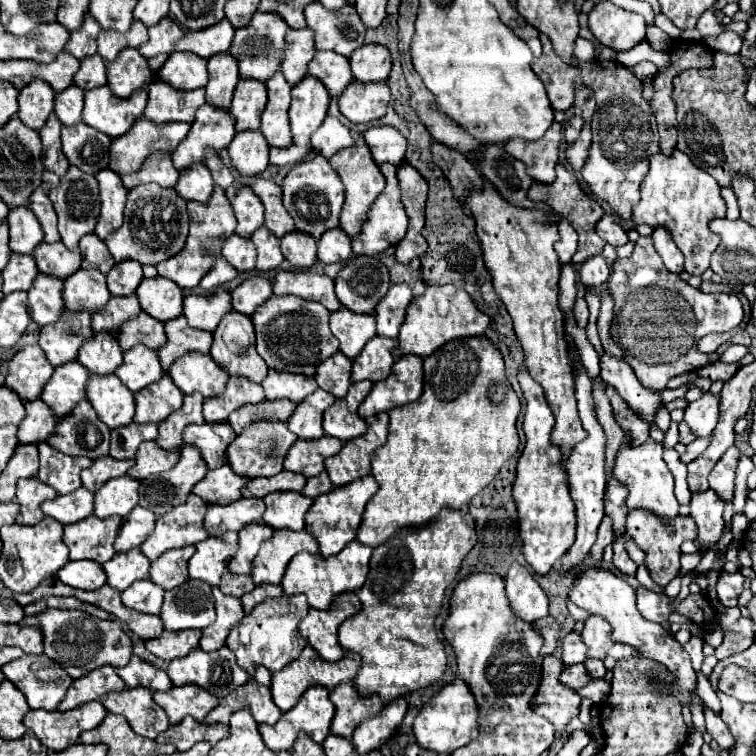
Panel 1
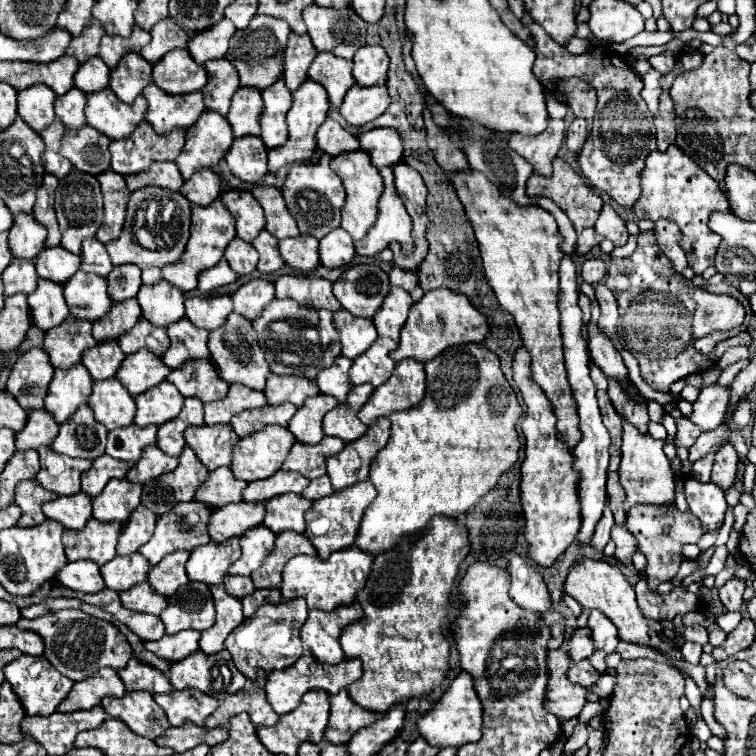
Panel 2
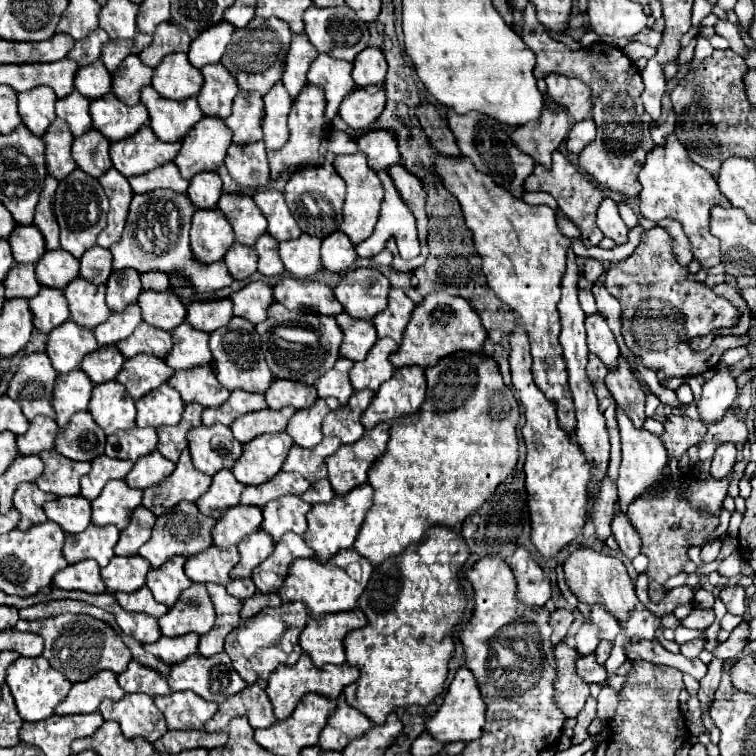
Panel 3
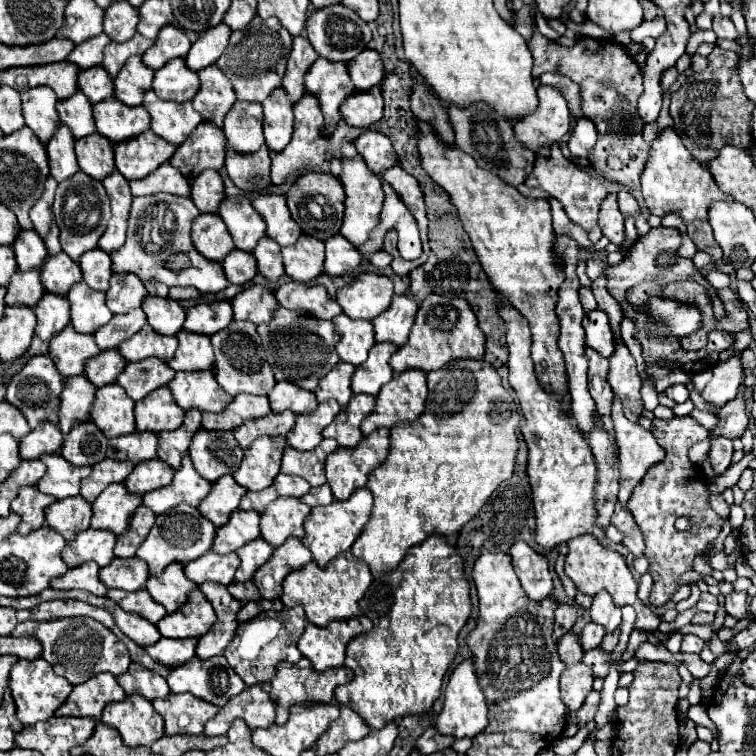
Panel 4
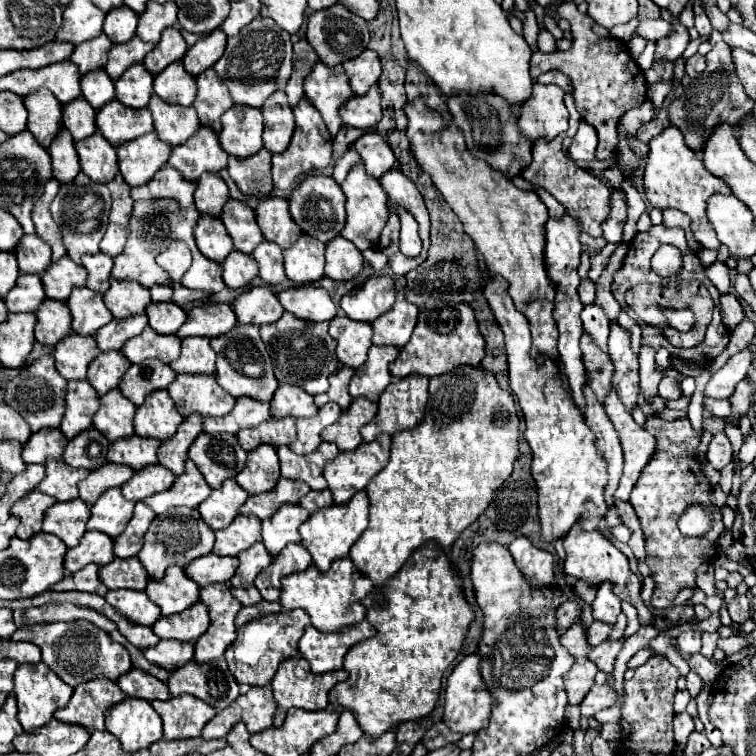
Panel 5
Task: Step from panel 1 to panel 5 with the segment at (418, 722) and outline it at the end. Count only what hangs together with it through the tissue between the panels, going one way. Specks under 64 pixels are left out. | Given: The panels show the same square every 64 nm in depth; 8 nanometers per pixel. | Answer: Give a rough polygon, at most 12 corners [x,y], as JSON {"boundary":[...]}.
{"boundary":[[480,656],[450,672],[442,720],[452,732],[488,726],[492,694]]}

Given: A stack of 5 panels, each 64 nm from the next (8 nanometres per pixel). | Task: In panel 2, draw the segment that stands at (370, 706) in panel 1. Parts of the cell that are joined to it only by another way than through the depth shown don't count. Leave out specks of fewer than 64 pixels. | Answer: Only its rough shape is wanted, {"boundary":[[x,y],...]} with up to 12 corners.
{"boundary":[[348,690],[330,696],[324,740],[346,744],[378,720],[348,700]]}

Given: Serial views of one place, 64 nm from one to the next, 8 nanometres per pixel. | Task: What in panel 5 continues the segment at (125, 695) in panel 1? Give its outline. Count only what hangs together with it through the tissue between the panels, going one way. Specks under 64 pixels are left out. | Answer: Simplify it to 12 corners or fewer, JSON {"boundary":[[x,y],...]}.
{"boundary":[[124,698],[106,712],[106,730],[126,752],[162,738],[150,702]]}

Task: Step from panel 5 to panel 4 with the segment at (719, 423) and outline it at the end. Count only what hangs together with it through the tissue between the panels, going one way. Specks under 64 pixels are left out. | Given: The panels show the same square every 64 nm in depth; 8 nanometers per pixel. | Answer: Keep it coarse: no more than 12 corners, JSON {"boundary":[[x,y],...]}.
{"boundary":[[694,408],[690,414],[708,431],[718,423],[718,416]]}

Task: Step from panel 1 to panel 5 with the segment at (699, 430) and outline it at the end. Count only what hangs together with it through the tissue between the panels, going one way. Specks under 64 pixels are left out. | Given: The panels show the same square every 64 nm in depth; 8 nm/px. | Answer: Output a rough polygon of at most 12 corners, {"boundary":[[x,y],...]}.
{"boundary":[[750,350],[734,354],[712,378],[704,396],[730,398],[746,378]]}

